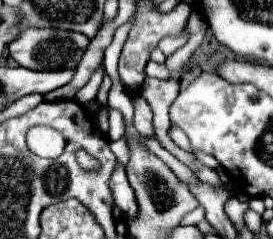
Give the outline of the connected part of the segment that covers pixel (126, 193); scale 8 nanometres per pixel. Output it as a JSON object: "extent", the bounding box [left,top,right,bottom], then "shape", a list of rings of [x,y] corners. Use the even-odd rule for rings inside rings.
{"extent":[111,166,137,220],"shape":[[[117,166],[115,172],[113,172],[113,176],[111,176],[111,188],[113,188],[115,204],[131,220],[135,216],[135,212],[137,212],[137,200],[135,200],[133,188],[129,186],[129,180],[125,176],[125,170],[121,166]]]}

